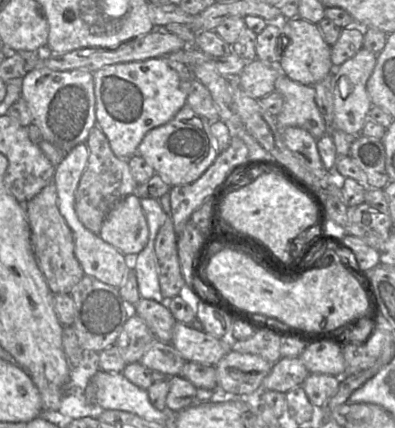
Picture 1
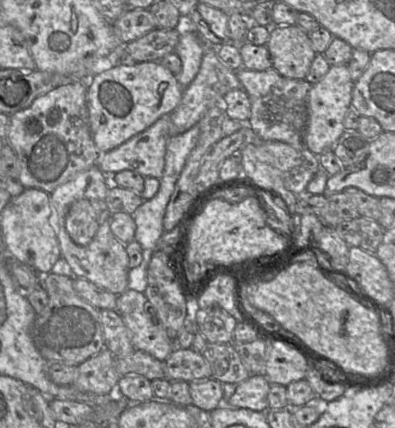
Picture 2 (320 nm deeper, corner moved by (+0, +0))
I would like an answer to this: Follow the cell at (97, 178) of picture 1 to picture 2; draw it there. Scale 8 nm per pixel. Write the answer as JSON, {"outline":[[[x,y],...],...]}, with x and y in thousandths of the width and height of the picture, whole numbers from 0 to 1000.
{"outline":[[[210,463],[187,470],[167,505],[167,537],[177,556],[200,575],[223,572],[276,495],[268,467]]]}

